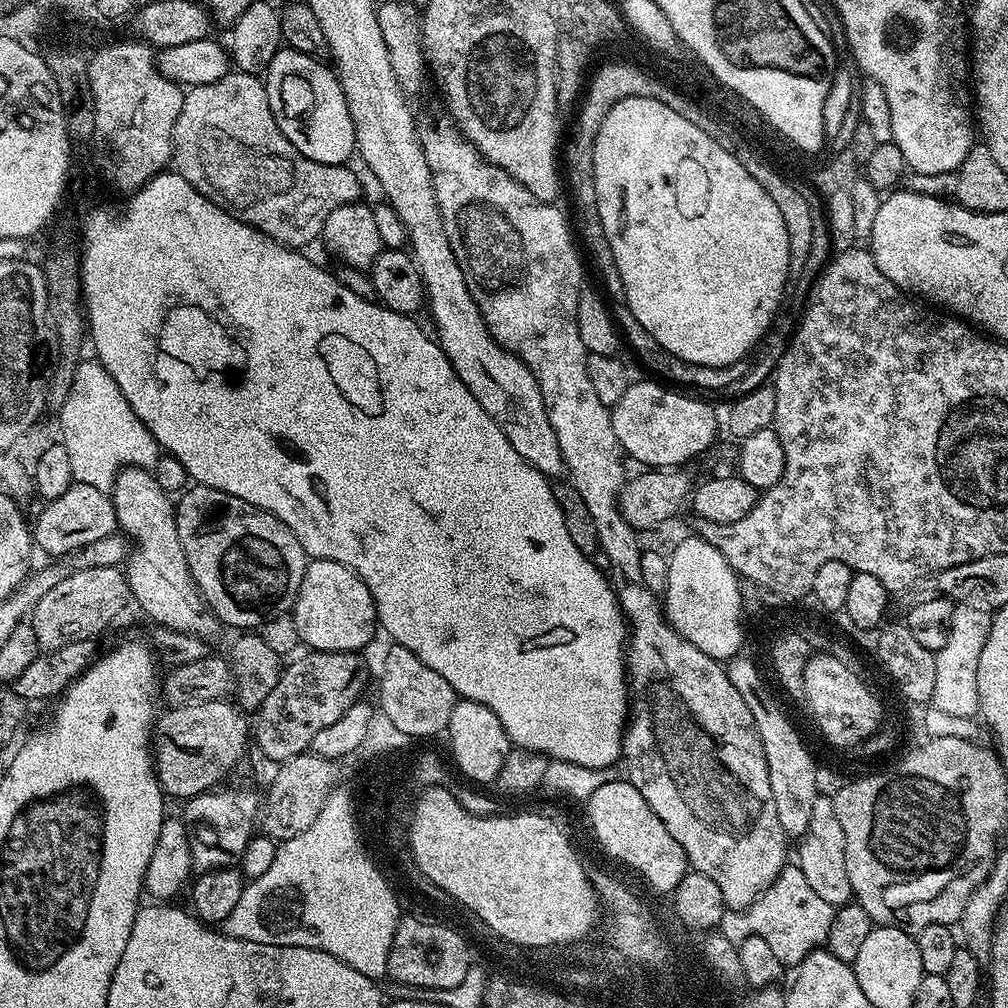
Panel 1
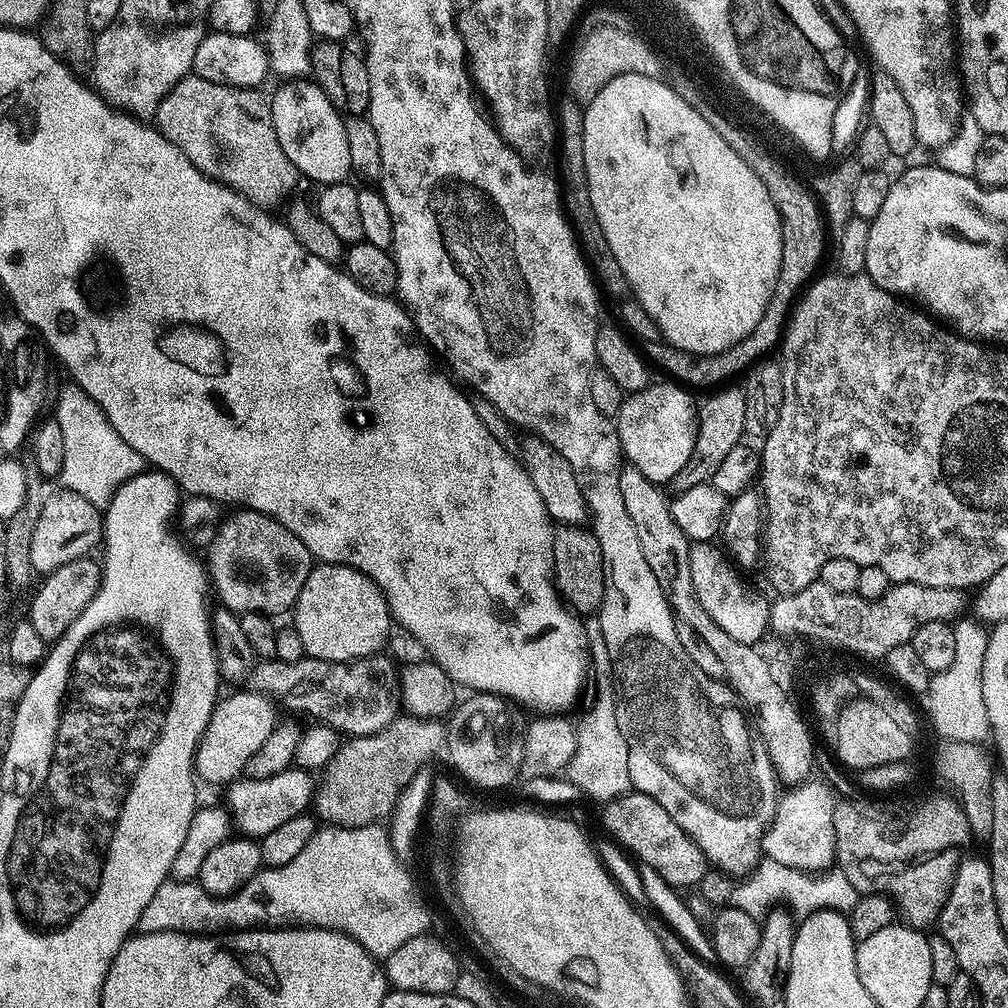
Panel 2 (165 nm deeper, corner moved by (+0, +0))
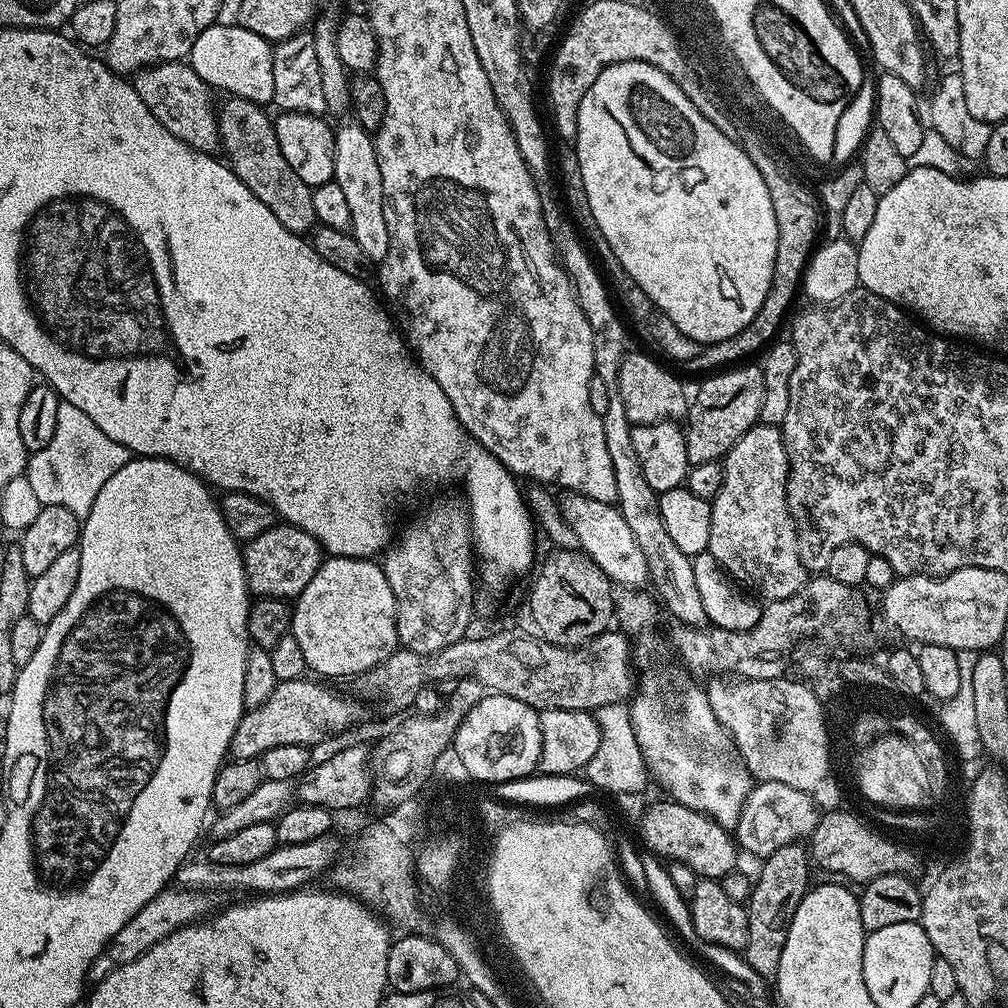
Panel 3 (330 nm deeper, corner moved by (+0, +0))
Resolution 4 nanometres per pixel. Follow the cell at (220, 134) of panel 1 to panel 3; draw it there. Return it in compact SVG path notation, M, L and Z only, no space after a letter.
M173 62L141 68L135 73L134 87L138 98L146 102L150 114L154 114L154 118L158 118L158 122L162 122L162 126L174 134L174 138L209 154L221 147L218 108L215 103L212 105L213 89L202 78L198 78L191 63Z

